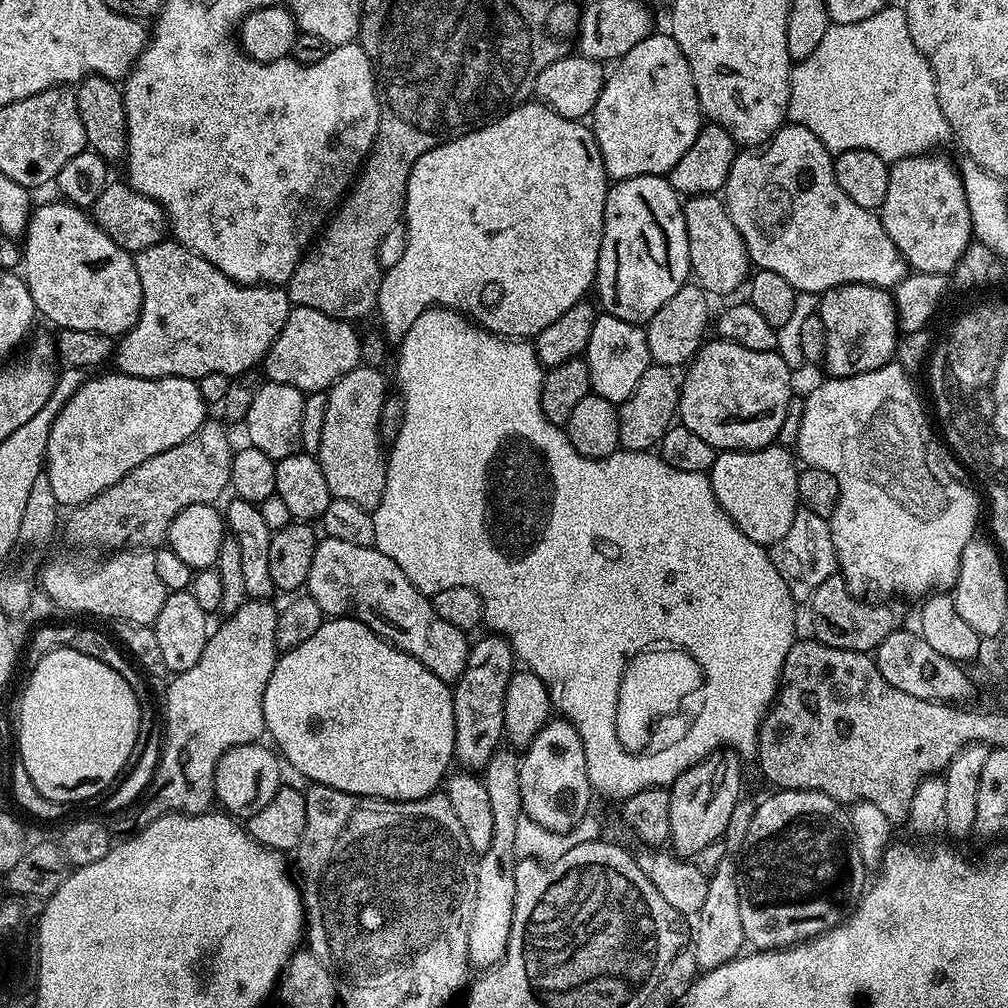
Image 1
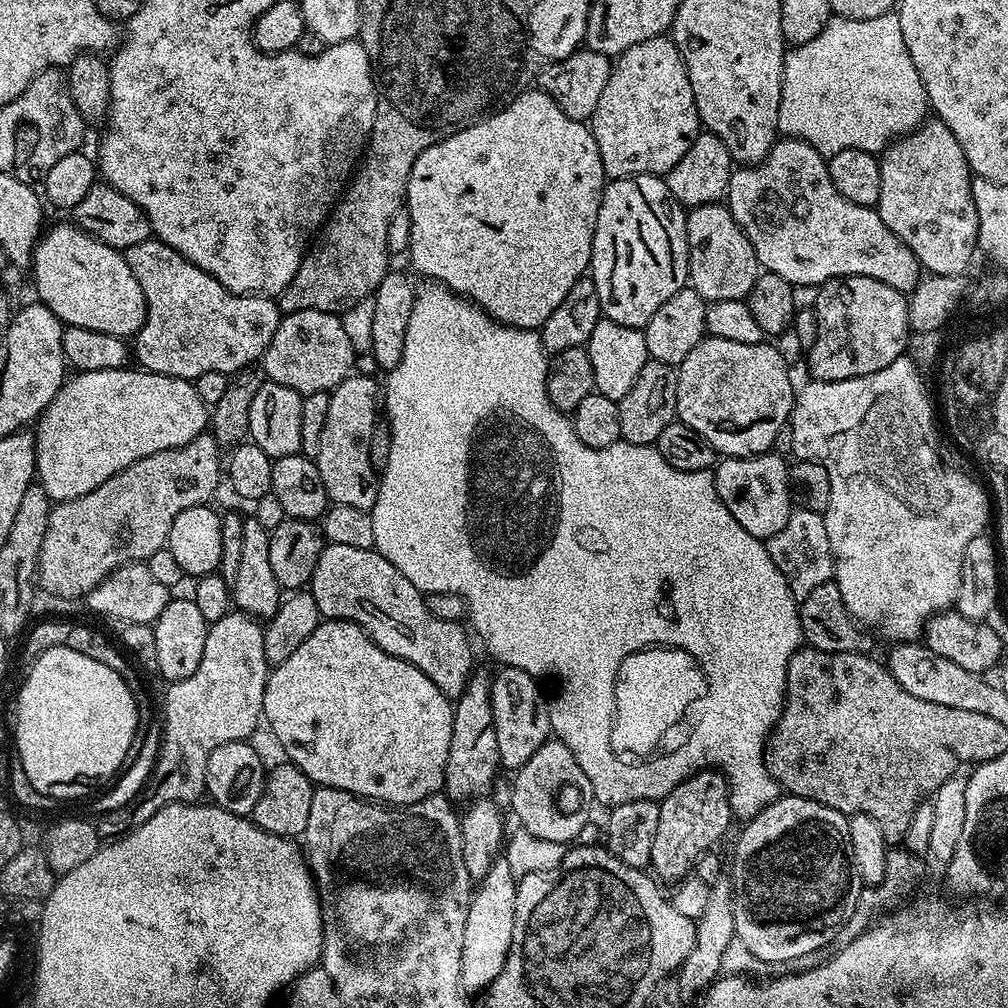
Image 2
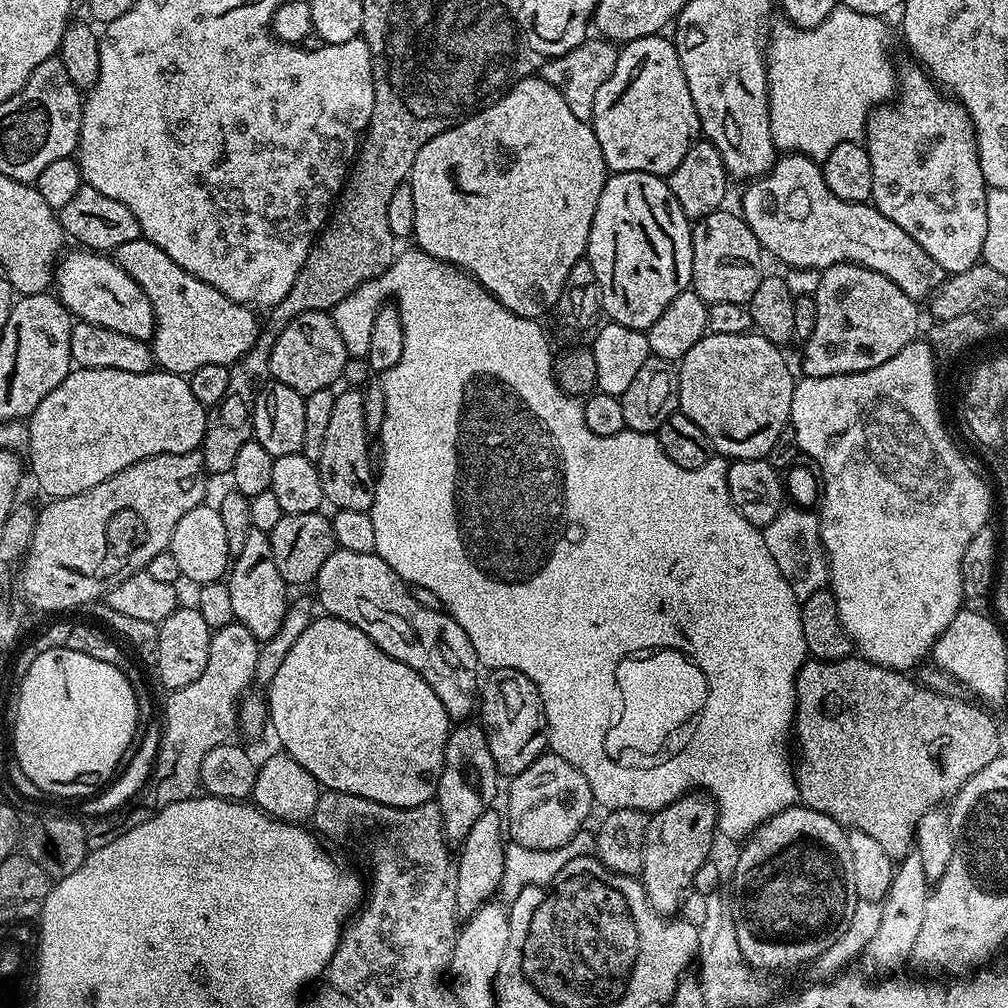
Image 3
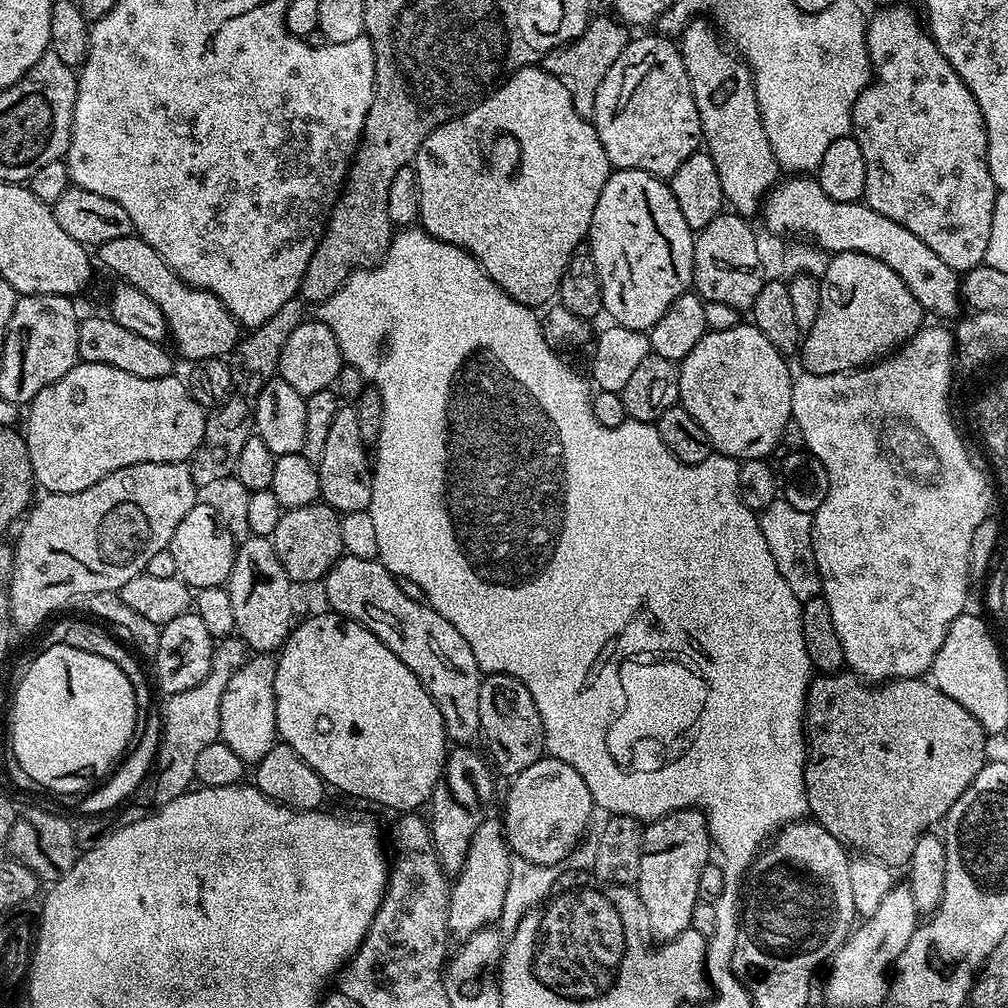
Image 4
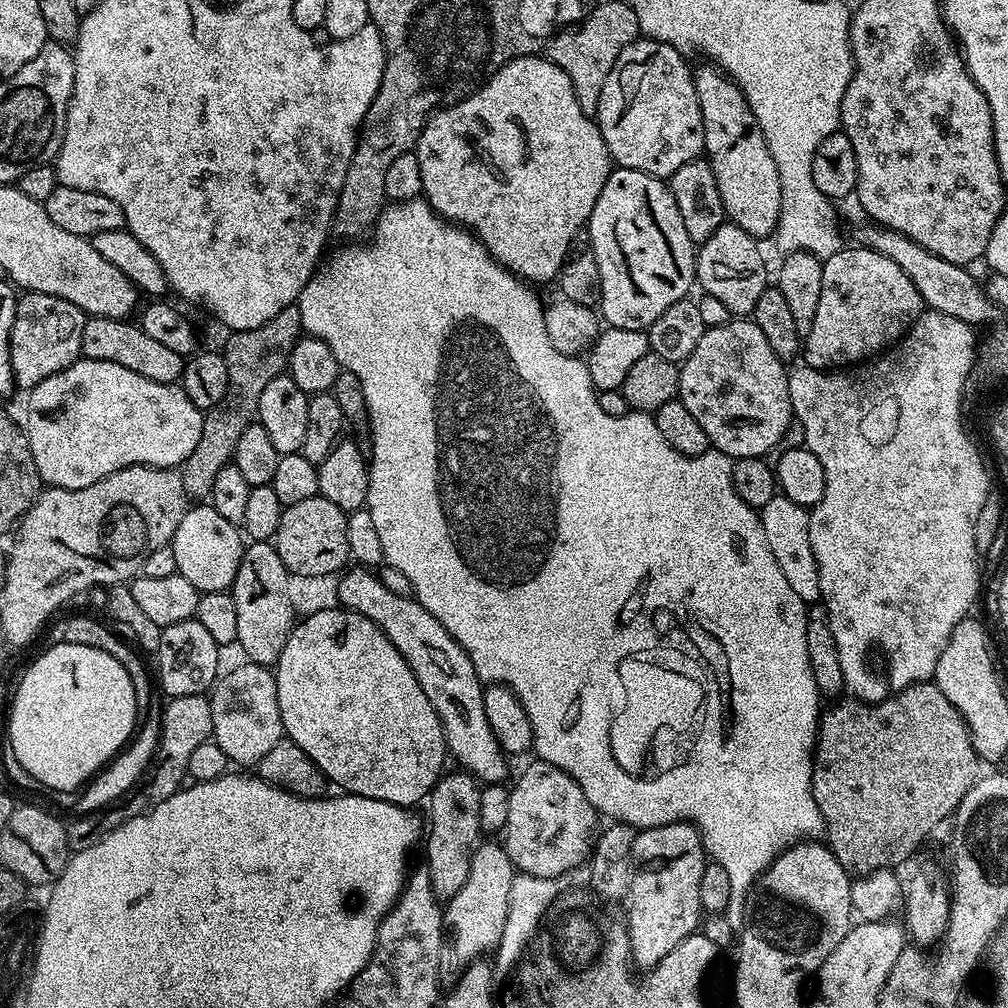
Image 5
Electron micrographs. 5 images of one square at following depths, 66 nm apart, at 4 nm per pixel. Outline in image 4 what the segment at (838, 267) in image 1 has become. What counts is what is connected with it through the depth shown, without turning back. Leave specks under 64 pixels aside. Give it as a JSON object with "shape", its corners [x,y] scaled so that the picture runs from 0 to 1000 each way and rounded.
{"shape":[[[786,173],[778,178],[762,191],[756,202],[758,222],[768,233],[803,234],[807,238],[803,239],[811,247],[822,252],[850,250],[863,253],[883,264],[895,276],[918,311],[930,310],[933,313],[946,313],[945,315],[953,313],[953,271],[938,264],[938,260],[935,260],[935,256],[931,256],[931,252],[927,252],[927,248],[923,248],[915,236],[903,232],[897,222],[873,214],[857,200],[827,200],[827,196],[817,191],[813,179],[805,174]]]}

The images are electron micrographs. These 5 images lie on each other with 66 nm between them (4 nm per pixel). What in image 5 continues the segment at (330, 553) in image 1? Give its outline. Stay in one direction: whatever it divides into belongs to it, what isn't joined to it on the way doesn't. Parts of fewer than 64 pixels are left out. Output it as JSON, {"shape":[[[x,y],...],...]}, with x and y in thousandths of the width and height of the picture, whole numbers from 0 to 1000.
{"shape":[[[346,563],[336,572],[335,595],[344,606],[354,607],[367,613],[367,617],[371,617],[377,622],[383,629],[383,633],[387,633],[387,637],[391,637],[395,649],[399,649],[399,653],[407,661],[411,673],[415,673],[415,681],[419,681],[419,688],[423,688],[423,692],[427,692],[427,700],[431,700],[431,704],[435,708],[437,719],[440,725],[440,741],[443,749],[447,753],[449,750],[456,757],[453,759],[465,769],[471,770],[477,779],[501,777],[505,773],[503,770],[506,754],[496,742],[490,724],[483,715],[482,704],[479,702],[479,690],[482,683],[470,665],[464,647],[458,645],[453,635],[414,595],[410,592],[396,592],[395,589],[383,585],[376,570],[364,563]]]}

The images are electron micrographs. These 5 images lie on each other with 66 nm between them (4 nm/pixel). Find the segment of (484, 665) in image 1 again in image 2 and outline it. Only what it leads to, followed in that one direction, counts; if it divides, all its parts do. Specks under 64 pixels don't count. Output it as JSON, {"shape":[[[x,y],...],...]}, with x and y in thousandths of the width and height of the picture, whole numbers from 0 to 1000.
{"shape":[[[469,666],[462,685],[451,691],[446,724],[446,748],[442,752],[439,785],[449,796],[467,796],[483,791],[493,777],[492,765],[497,765],[490,708],[487,706],[487,670]]]}

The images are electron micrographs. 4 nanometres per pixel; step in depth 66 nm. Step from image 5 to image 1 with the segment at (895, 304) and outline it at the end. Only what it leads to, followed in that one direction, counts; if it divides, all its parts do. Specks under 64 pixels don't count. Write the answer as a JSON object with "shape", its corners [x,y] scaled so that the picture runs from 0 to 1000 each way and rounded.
{"shape":[[[836,282],[814,291],[813,298],[813,306],[810,310],[816,321],[817,330],[820,331],[815,363],[818,363],[820,367],[818,370],[822,374],[833,376],[873,366],[875,362],[884,360],[888,354],[893,328],[888,297],[880,287],[865,285],[862,282]]]}

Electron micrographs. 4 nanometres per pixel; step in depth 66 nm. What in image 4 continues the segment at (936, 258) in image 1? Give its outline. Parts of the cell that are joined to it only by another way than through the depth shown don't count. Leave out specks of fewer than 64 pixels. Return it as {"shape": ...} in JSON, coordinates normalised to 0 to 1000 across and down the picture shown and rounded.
{"shape":[[[877,8],[861,20],[859,46],[867,78],[847,101],[845,130],[859,157],[857,198],[873,214],[897,222],[938,264],[957,271],[976,262],[990,188],[982,177],[978,121],[966,93],[929,48],[914,17],[901,8]]]}

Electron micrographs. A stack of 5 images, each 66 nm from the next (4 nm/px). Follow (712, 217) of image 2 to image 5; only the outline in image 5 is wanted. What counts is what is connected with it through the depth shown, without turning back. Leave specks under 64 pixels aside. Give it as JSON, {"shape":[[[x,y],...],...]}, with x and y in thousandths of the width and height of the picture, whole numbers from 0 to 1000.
{"shape":[[[720,220],[712,228],[708,228],[708,232],[699,242],[693,243],[690,251],[690,282],[698,285],[697,293],[712,296],[712,300],[716,300],[716,304],[720,304],[723,312],[730,315],[738,315],[745,312],[752,296],[756,296],[756,292],[764,284],[762,266],[758,263],[758,254],[750,242],[753,242],[751,235],[740,232],[740,228],[728,221]]]}

